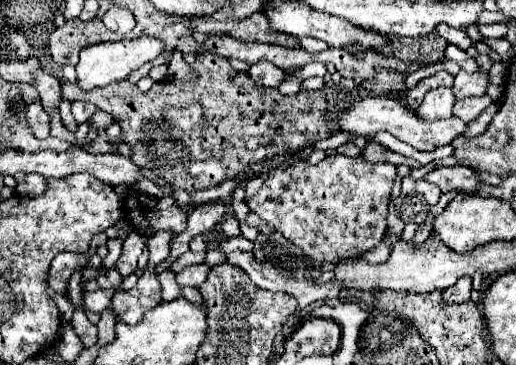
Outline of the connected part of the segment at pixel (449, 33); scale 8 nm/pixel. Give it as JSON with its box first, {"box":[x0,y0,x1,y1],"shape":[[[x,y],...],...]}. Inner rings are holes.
{"box":[437,24,473,50],"shape":[[[439,24],[439,26],[437,26],[437,32],[439,32],[449,44],[459,46],[461,50],[469,50],[469,48],[473,46],[473,40],[469,40],[469,36],[467,36],[463,30],[451,28],[451,26],[447,26],[447,24]]]}

